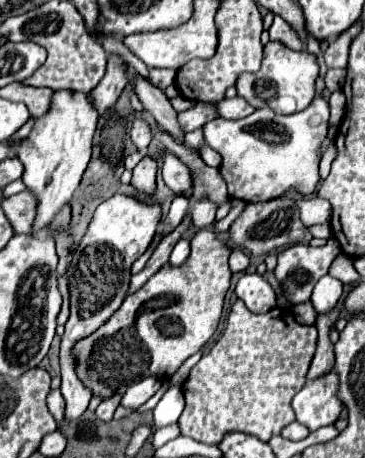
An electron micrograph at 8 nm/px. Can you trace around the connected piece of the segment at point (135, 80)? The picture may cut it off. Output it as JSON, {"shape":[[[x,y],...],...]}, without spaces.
{"shape":[[[129,73],[129,79],[133,83],[133,91],[137,93],[145,113],[149,113],[161,127],[167,127],[167,131],[171,131],[171,135],[175,135],[181,141],[177,111],[171,107],[167,95],[161,89],[153,87],[147,79],[139,77],[137,73]]]}

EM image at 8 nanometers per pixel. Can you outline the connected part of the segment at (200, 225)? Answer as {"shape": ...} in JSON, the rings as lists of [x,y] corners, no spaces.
{"shape":[[[197,201],[191,211],[193,227],[195,229],[209,229],[215,223],[215,211],[217,211],[217,205],[207,203],[207,201]]]}

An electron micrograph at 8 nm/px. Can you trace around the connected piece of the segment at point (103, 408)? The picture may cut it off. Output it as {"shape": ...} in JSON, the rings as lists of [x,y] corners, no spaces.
{"shape":[[[113,395],[111,399],[103,399],[101,401],[101,405],[97,407],[97,417],[101,419],[101,421],[111,421],[113,419],[113,413],[115,413],[115,409],[119,407],[119,401],[121,401],[121,395]]]}

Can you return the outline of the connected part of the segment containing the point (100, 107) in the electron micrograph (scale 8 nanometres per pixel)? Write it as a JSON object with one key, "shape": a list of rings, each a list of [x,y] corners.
{"shape":[[[109,55],[109,61],[107,61],[107,73],[105,77],[99,81],[99,85],[89,93],[89,99],[91,99],[91,105],[95,107],[95,111],[101,115],[105,115],[113,105],[115,101],[119,99],[121,91],[125,89],[127,85],[127,73],[125,73],[125,61],[119,57],[119,55]]]}

